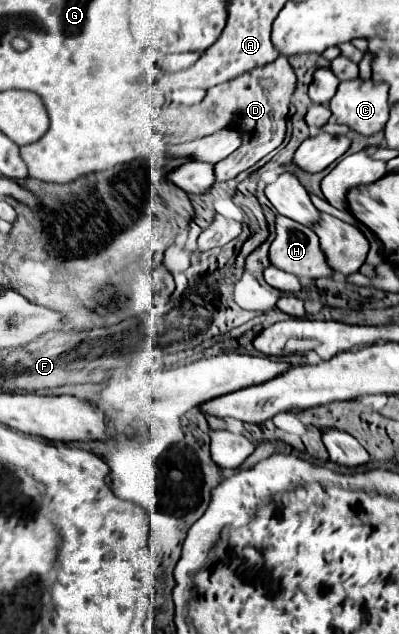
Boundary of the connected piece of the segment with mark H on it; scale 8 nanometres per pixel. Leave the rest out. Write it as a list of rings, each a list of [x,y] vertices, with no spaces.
[[[277,216],[275,220],[275,240],[269,248],[271,266],[295,274],[299,278],[323,278],[331,276],[325,264],[325,254],[319,248],[319,238],[311,228]]]

